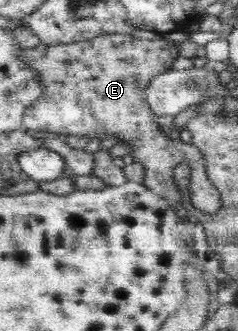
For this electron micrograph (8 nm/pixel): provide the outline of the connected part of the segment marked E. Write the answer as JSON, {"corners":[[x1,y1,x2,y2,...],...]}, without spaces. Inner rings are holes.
{"corners":[[110,33,100,34,88,41,80,43,46,45,38,44,33,48,26,48,20,52,21,61,24,66,29,66,39,78,39,83,43,85,44,95,35,104,28,106,24,110,22,128,34,129,36,131,48,131,56,135,86,135,90,139,94,137,110,137,110,139,120,139,122,143,128,143,131,147,131,155,134,161,141,163,145,169,143,179,144,185,162,198,172,198,180,200,182,195,177,191,175,183,172,182,172,171,176,164,184,162,191,163,189,190,194,212,216,213,222,207,220,190,208,179,204,166,204,158,200,157,199,151,190,143,172,141,166,137,158,121,154,117,154,112,150,105,146,105,147,97,145,90,156,75,164,71,172,70,174,59,180,57,174,42,163,37,156,37,153,40,140,39,132,34]]}

